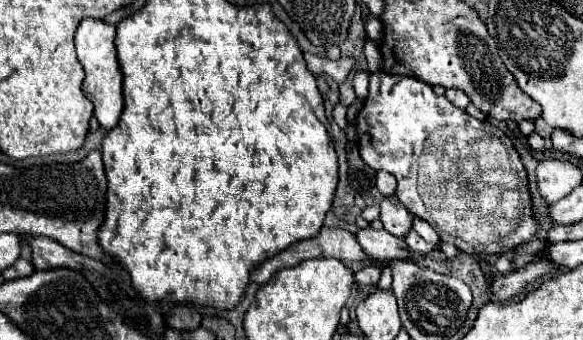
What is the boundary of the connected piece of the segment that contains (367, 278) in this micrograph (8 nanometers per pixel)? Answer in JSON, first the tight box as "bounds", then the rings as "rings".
{"bounds":[354,264,382,284],"rings":[[[368,264],[366,268],[358,270],[354,276],[356,276],[356,284],[378,284],[382,276],[382,268],[376,264]]]}

